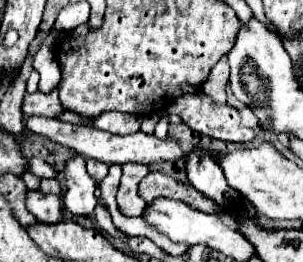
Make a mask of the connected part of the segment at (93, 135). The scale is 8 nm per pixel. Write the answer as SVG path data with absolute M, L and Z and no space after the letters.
M27 117L25 119L27 127L39 135L49 137L51 141L57 141L65 147L69 147L75 153L81 153L89 159L97 159L103 161L107 165L119 163L143 163L143 165L153 165L153 163L163 163L163 161L177 161L177 159L185 159L189 155L189 151L183 151L181 145L175 139L157 139L155 135L147 135L143 131L131 133L131 135L113 135L113 133L105 133L99 129L91 129L87 125L71 125L71 123L63 123L59 119L47 119L47 117Z

